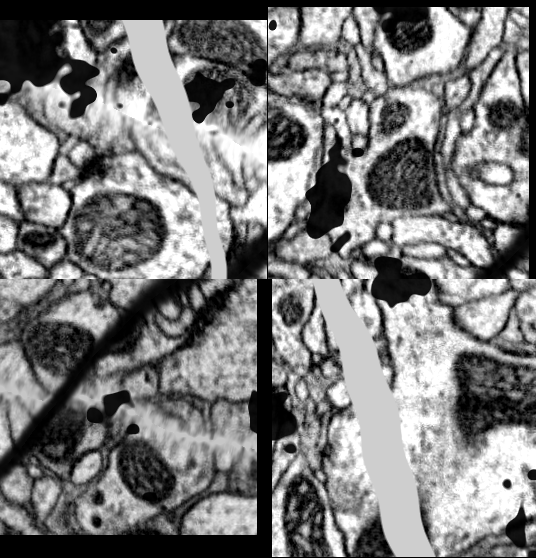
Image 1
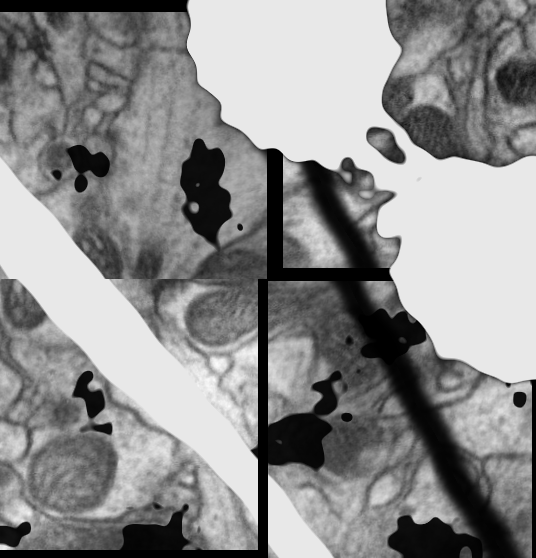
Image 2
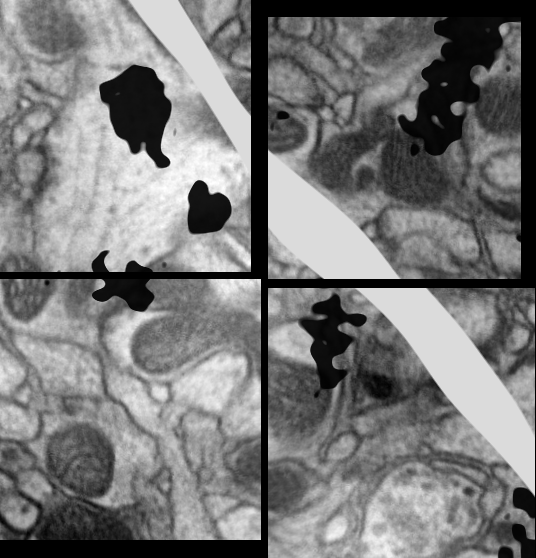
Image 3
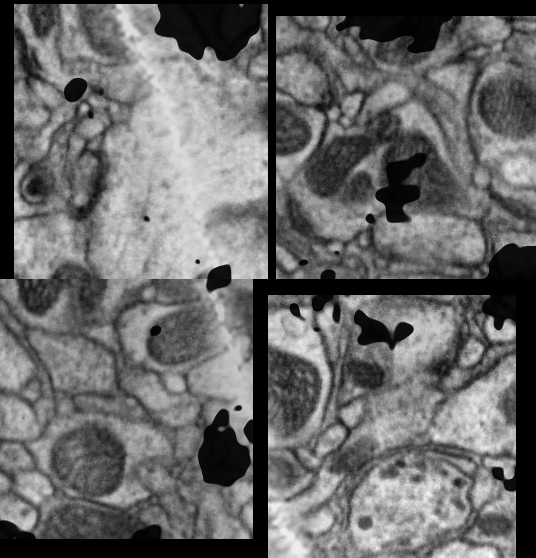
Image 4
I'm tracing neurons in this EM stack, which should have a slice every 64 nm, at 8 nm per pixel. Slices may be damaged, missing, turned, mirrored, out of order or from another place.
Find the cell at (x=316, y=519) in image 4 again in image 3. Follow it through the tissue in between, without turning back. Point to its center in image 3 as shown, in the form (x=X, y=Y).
(x=333, y=532)

